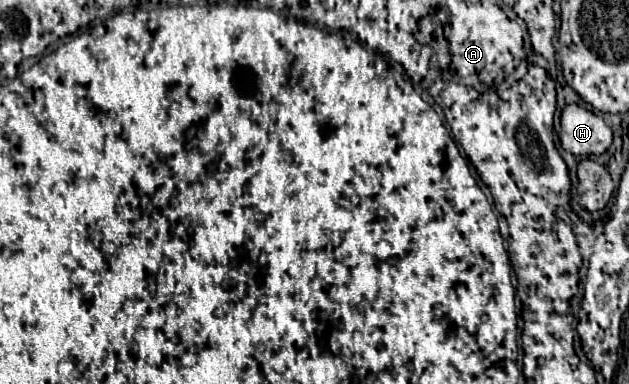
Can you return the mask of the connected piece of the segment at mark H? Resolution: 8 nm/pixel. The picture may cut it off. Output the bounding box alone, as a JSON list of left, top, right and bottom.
[559,104,613,156]

